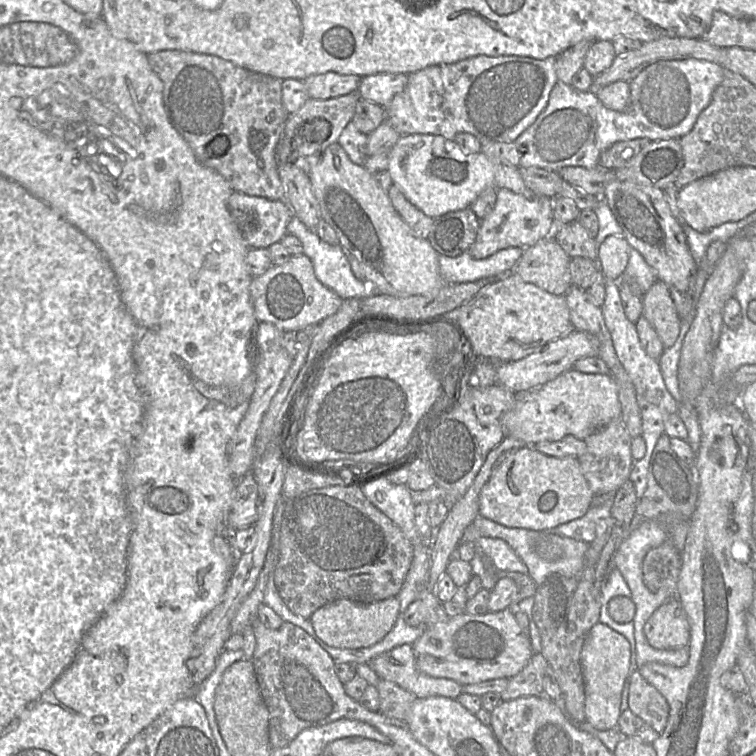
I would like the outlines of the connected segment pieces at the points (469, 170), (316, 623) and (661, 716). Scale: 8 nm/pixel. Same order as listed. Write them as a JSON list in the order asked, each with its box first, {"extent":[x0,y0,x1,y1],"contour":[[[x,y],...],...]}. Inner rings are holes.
[{"extent":[388,135,537,218],"contour":[[[400,135],[389,151],[388,170],[393,184],[400,188],[415,207],[431,218],[437,218],[448,212],[470,207],[479,194],[489,187],[496,187],[497,189],[507,188],[529,199],[537,197],[536,194],[526,187],[519,167],[494,163],[482,152],[465,153],[457,143],[441,135]]]},{"extent":[310,596,400,649],"contour":[[[397,596],[364,604],[338,599],[317,609],[310,617],[317,636],[327,645],[340,649],[359,649],[372,646],[383,639],[398,619],[400,601]]]},{"extent":[629,671,669,733],"contour":[[[639,671],[630,676],[629,709],[658,733],[665,729],[669,705],[665,697]]]}]

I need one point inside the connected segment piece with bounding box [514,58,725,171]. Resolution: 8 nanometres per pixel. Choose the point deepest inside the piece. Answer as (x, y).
(666, 97)

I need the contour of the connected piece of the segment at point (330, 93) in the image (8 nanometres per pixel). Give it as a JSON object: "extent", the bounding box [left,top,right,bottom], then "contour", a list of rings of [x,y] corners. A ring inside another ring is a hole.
{"extent":[305,72,361,99],"contour":[[[326,72],[306,77],[305,84],[309,98],[328,99],[358,90],[361,77],[356,74]]]}

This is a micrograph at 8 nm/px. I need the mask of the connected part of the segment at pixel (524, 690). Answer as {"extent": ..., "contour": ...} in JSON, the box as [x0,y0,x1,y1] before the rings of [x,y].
{"extent":[501,654,549,701],"contour":[[[533,654],[531,660],[520,673],[509,679],[506,690],[501,693],[503,701],[513,700],[524,696],[543,695],[543,675],[549,663],[543,654]]]}

